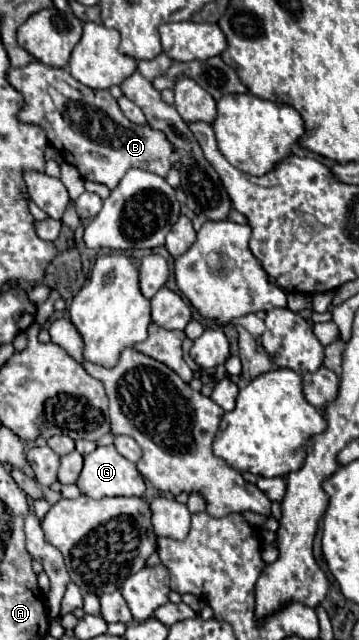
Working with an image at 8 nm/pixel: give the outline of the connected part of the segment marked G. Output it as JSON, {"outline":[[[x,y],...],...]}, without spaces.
{"outline":[[[97,446],[95,452],[85,456],[77,488],[89,498],[145,496],[143,476],[133,462],[115,450],[115,446]]]}

